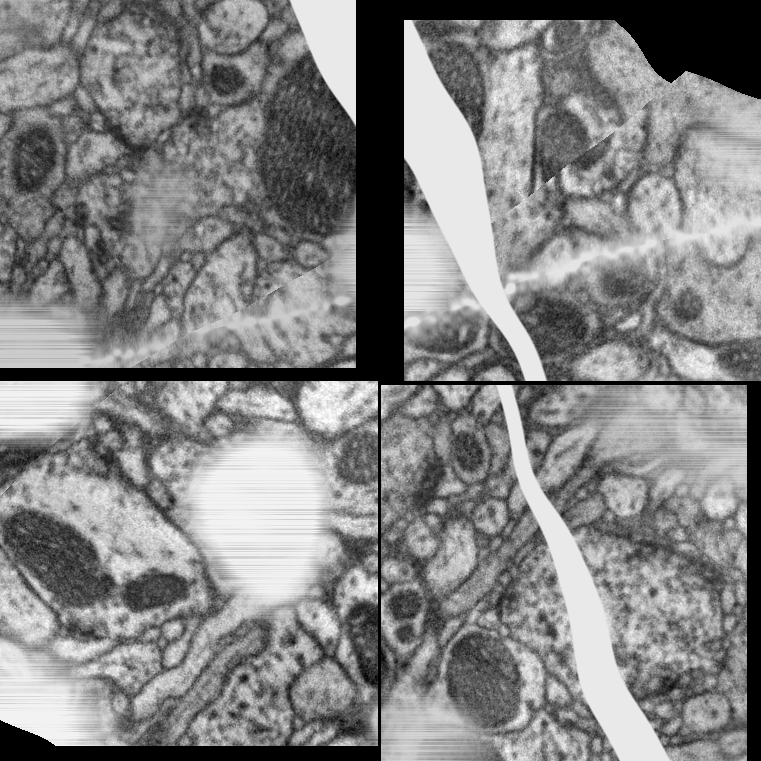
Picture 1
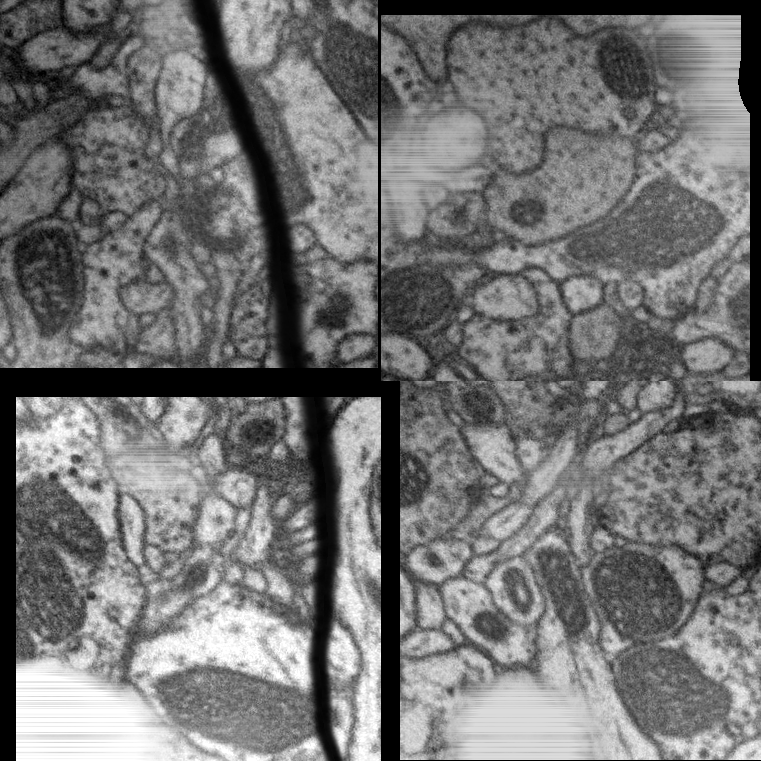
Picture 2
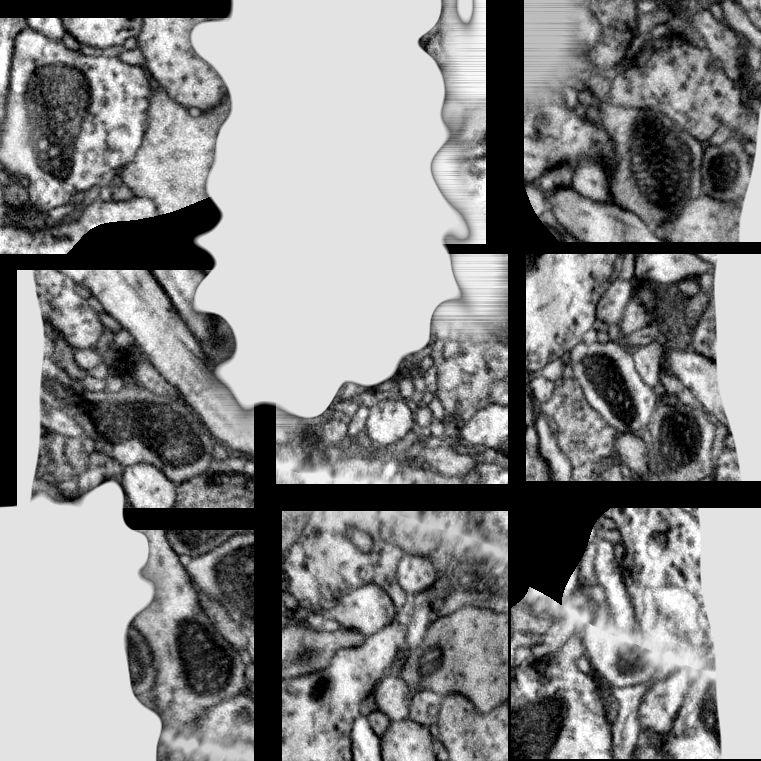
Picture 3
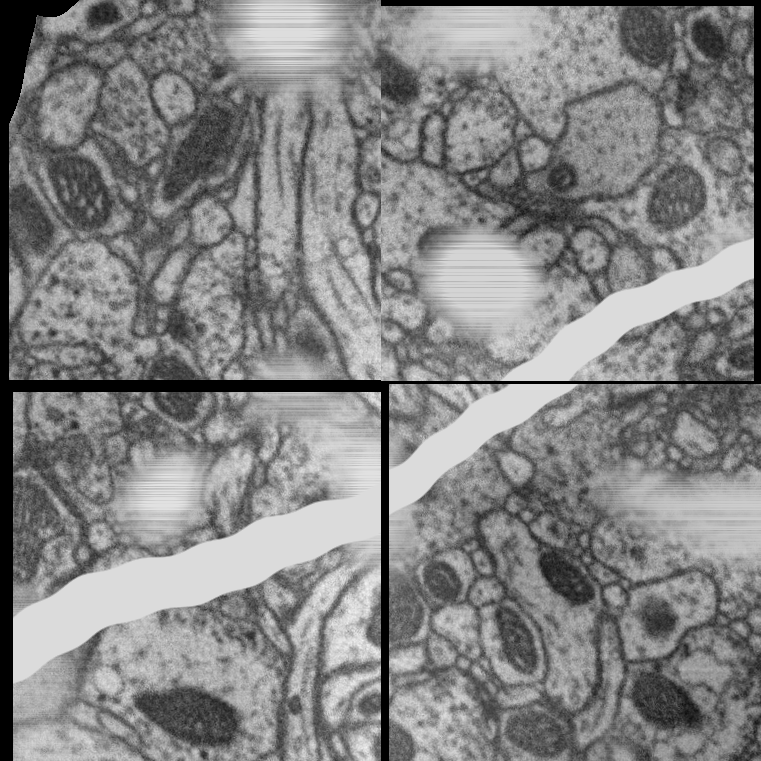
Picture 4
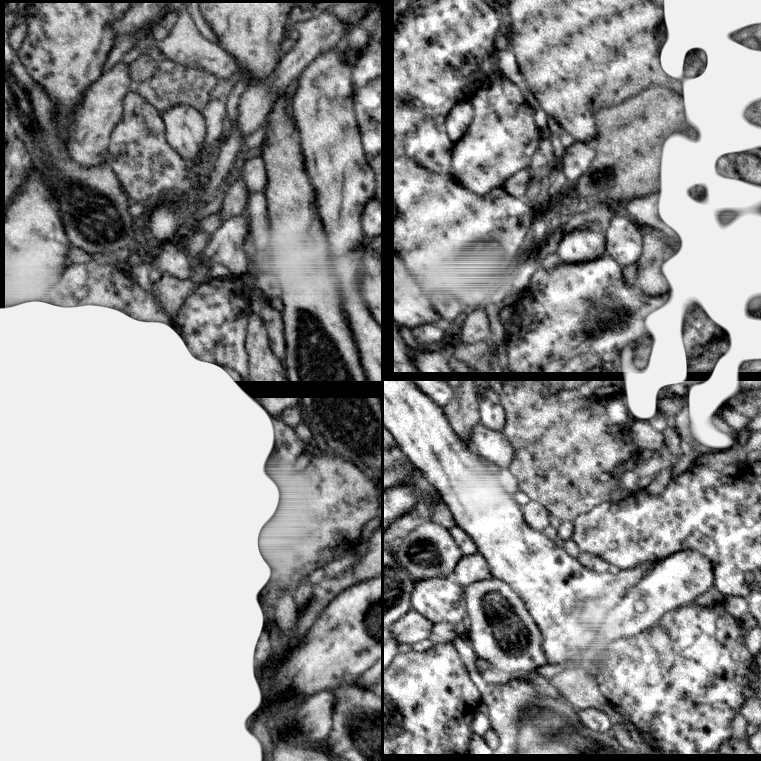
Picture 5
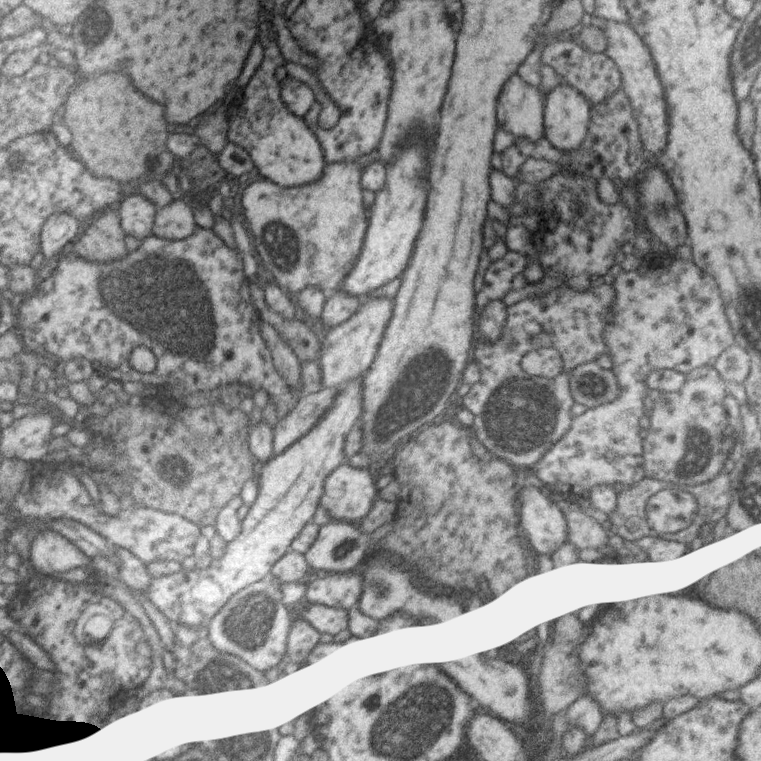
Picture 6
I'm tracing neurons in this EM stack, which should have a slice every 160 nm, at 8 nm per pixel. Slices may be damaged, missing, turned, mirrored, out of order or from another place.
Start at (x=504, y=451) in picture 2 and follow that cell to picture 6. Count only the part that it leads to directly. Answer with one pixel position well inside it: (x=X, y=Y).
(x=348, y=353)

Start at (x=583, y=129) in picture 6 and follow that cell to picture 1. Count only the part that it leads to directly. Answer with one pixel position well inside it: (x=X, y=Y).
(x=227, y=26)

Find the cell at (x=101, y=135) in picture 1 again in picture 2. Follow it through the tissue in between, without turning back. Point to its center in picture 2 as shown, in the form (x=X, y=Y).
(x=113, y=262)

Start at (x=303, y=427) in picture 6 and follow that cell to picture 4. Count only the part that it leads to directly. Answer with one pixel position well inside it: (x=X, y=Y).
(x=517, y=470)

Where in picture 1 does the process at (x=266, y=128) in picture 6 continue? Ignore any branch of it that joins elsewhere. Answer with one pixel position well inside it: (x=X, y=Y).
(x=654, y=206)

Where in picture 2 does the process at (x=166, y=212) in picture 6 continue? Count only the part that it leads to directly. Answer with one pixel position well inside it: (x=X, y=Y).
(x=509, y=298)

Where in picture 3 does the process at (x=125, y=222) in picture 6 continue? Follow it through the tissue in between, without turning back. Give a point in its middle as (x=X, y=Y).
(x=414, y=575)

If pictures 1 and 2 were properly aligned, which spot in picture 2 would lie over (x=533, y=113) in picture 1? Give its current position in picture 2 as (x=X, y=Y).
(x=320, y=65)

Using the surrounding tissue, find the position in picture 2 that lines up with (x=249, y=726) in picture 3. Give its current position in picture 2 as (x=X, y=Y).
(x=541, y=494)

